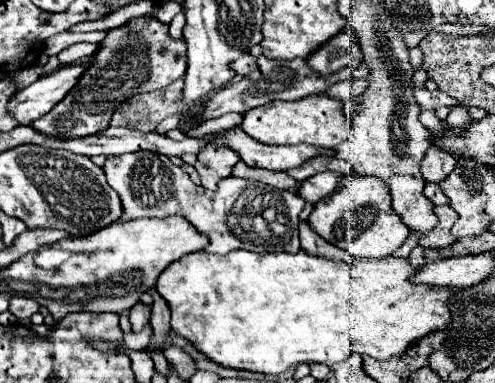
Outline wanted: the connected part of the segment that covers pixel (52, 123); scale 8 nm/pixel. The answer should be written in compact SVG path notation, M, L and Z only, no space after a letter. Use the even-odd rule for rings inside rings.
M133 17L125 25L105 33L79 83L47 115L31 123L31 127L61 139L95 135L109 127L113 111L131 95L163 89L185 75L187 43L183 43L183 37L171 39L167 23L151 17Z

